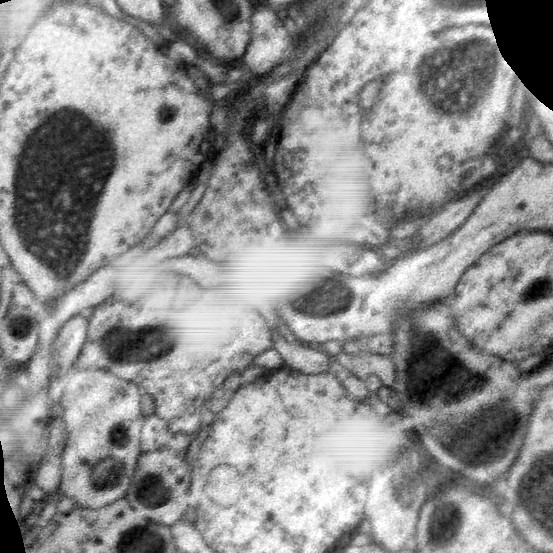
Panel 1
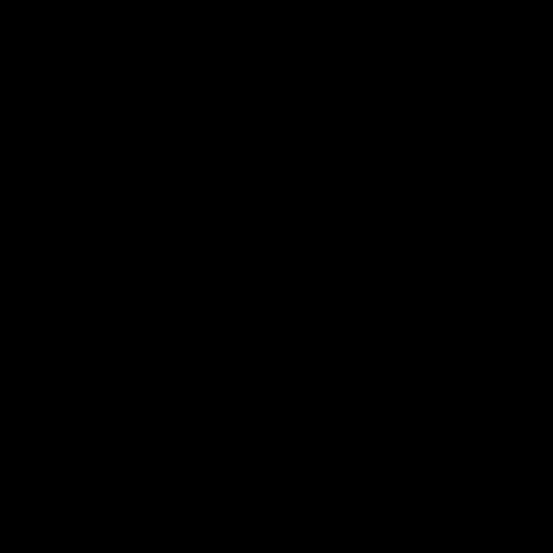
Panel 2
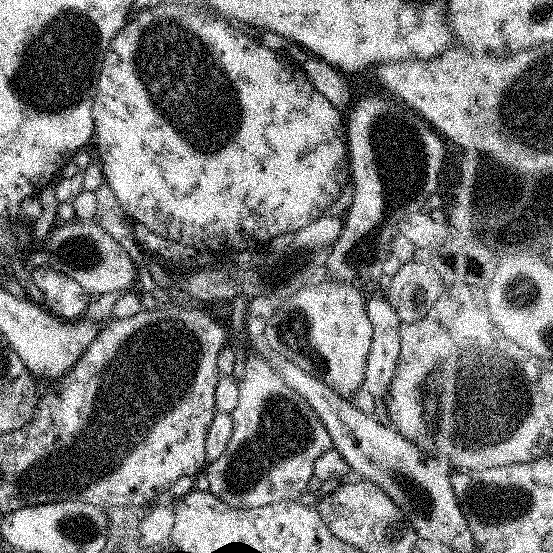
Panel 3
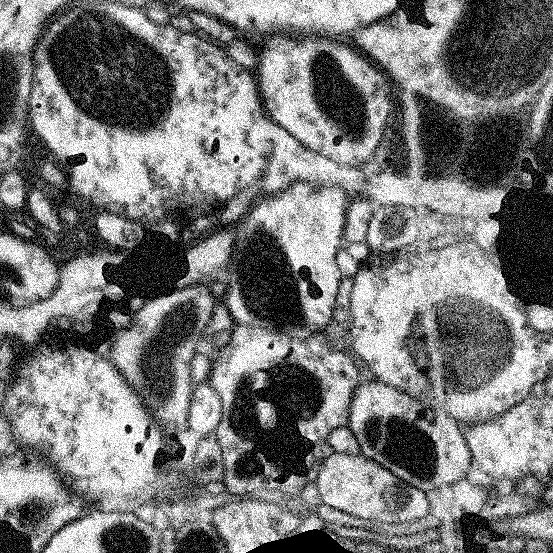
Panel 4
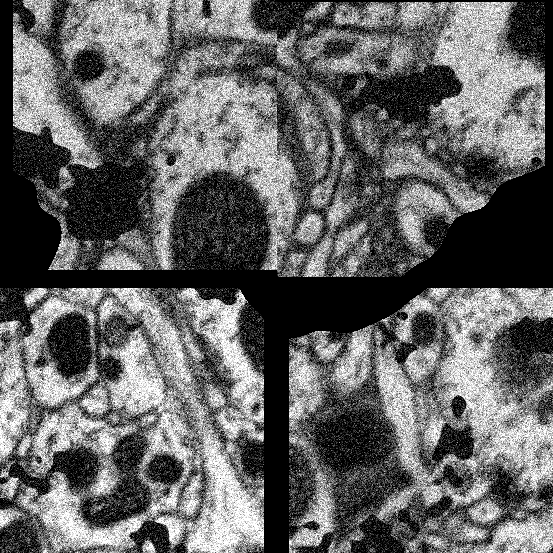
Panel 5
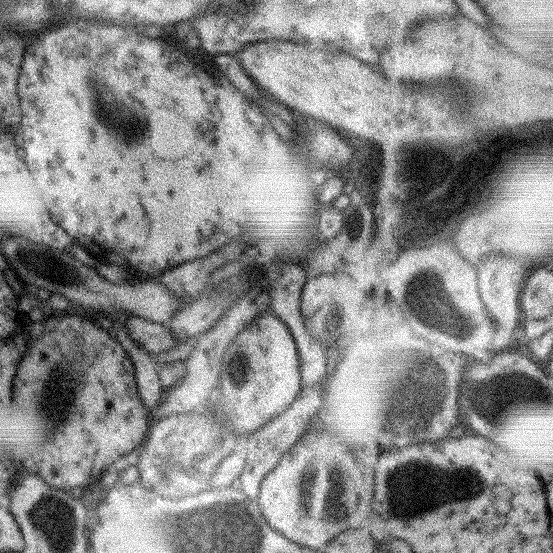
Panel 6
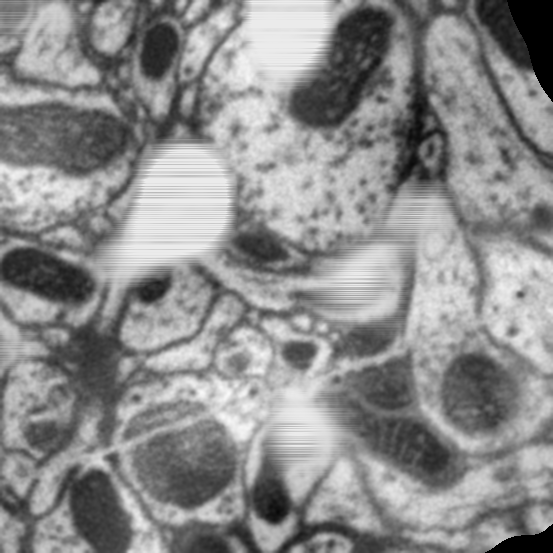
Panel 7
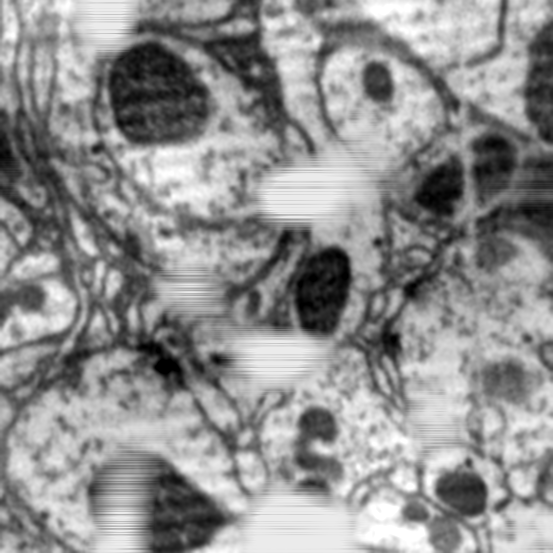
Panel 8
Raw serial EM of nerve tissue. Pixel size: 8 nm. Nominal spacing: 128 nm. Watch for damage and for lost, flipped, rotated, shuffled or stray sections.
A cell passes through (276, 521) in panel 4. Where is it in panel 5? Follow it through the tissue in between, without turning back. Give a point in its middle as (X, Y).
(232, 425)

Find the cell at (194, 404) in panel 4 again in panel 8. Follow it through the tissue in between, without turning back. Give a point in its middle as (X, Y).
(252, 471)

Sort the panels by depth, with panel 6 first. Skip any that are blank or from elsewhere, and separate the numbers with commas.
6, 7, 3, 4, 5, 8, 1

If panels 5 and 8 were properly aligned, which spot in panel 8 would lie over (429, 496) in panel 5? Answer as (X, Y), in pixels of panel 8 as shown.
(457, 227)

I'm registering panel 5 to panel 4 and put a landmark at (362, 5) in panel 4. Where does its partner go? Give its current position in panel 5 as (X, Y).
(28, 56)

